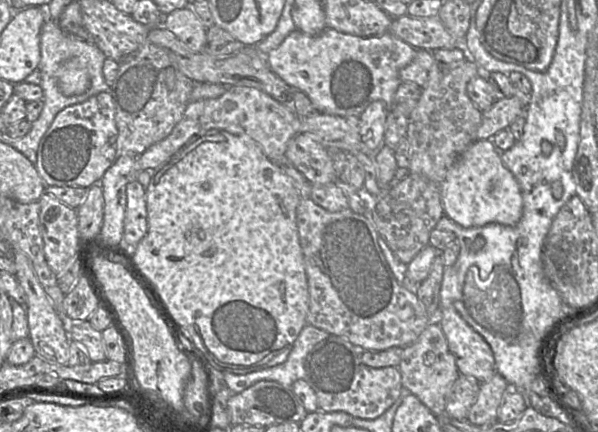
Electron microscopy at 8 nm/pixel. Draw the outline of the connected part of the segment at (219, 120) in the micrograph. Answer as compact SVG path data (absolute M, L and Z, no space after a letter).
M229 86L218 98L189 102L182 119L175 125L172 132L165 139L150 146L137 156L139 172L159 169L192 136L210 129L224 130L240 137L246 137L258 145L263 153L275 163L285 154L291 139L299 133L299 117L263 91L251 87Z

